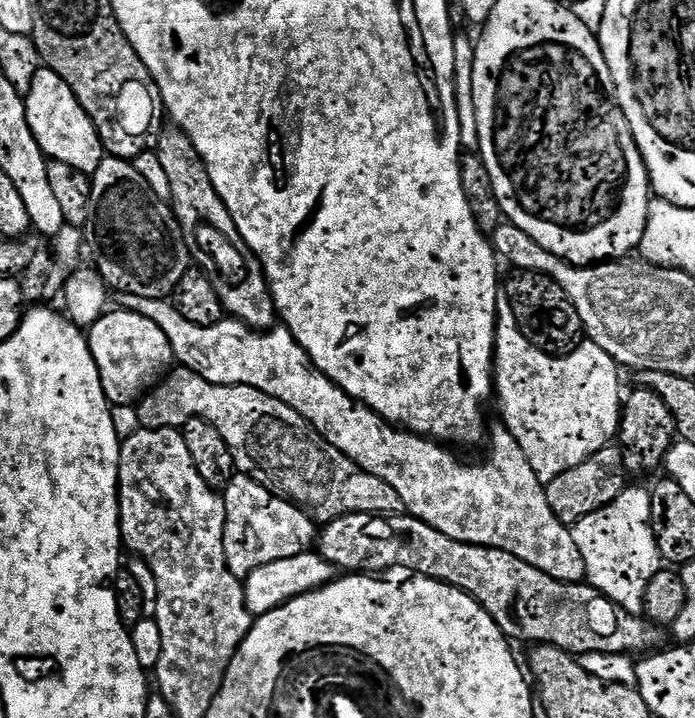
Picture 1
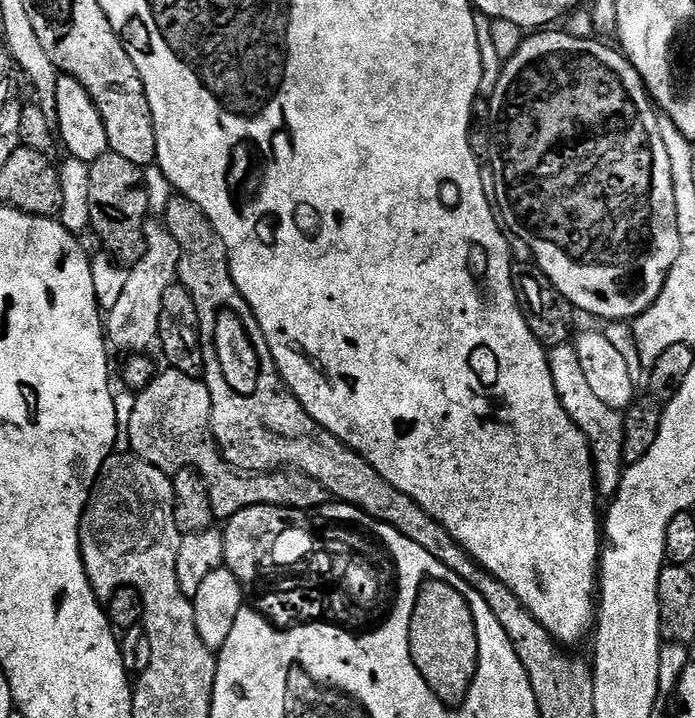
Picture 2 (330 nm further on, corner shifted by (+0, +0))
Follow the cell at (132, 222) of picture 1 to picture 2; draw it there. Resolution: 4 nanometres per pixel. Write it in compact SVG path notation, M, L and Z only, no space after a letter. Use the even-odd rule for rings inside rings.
M105 152L102 158L98 158L91 164L90 172L90 192L89 192L89 206L90 206L90 218L89 222L91 224L91 231L96 231L96 236L98 239L104 243L102 246L103 251L108 253L114 259L114 261L119 262L124 266L131 266L136 264L141 258L142 254L146 254L146 234L144 233L144 225L149 223L150 220L150 209L148 206L148 191L144 189L144 174L141 168L134 166L134 162L126 162L126 158L118 158L118 154L113 152Z

